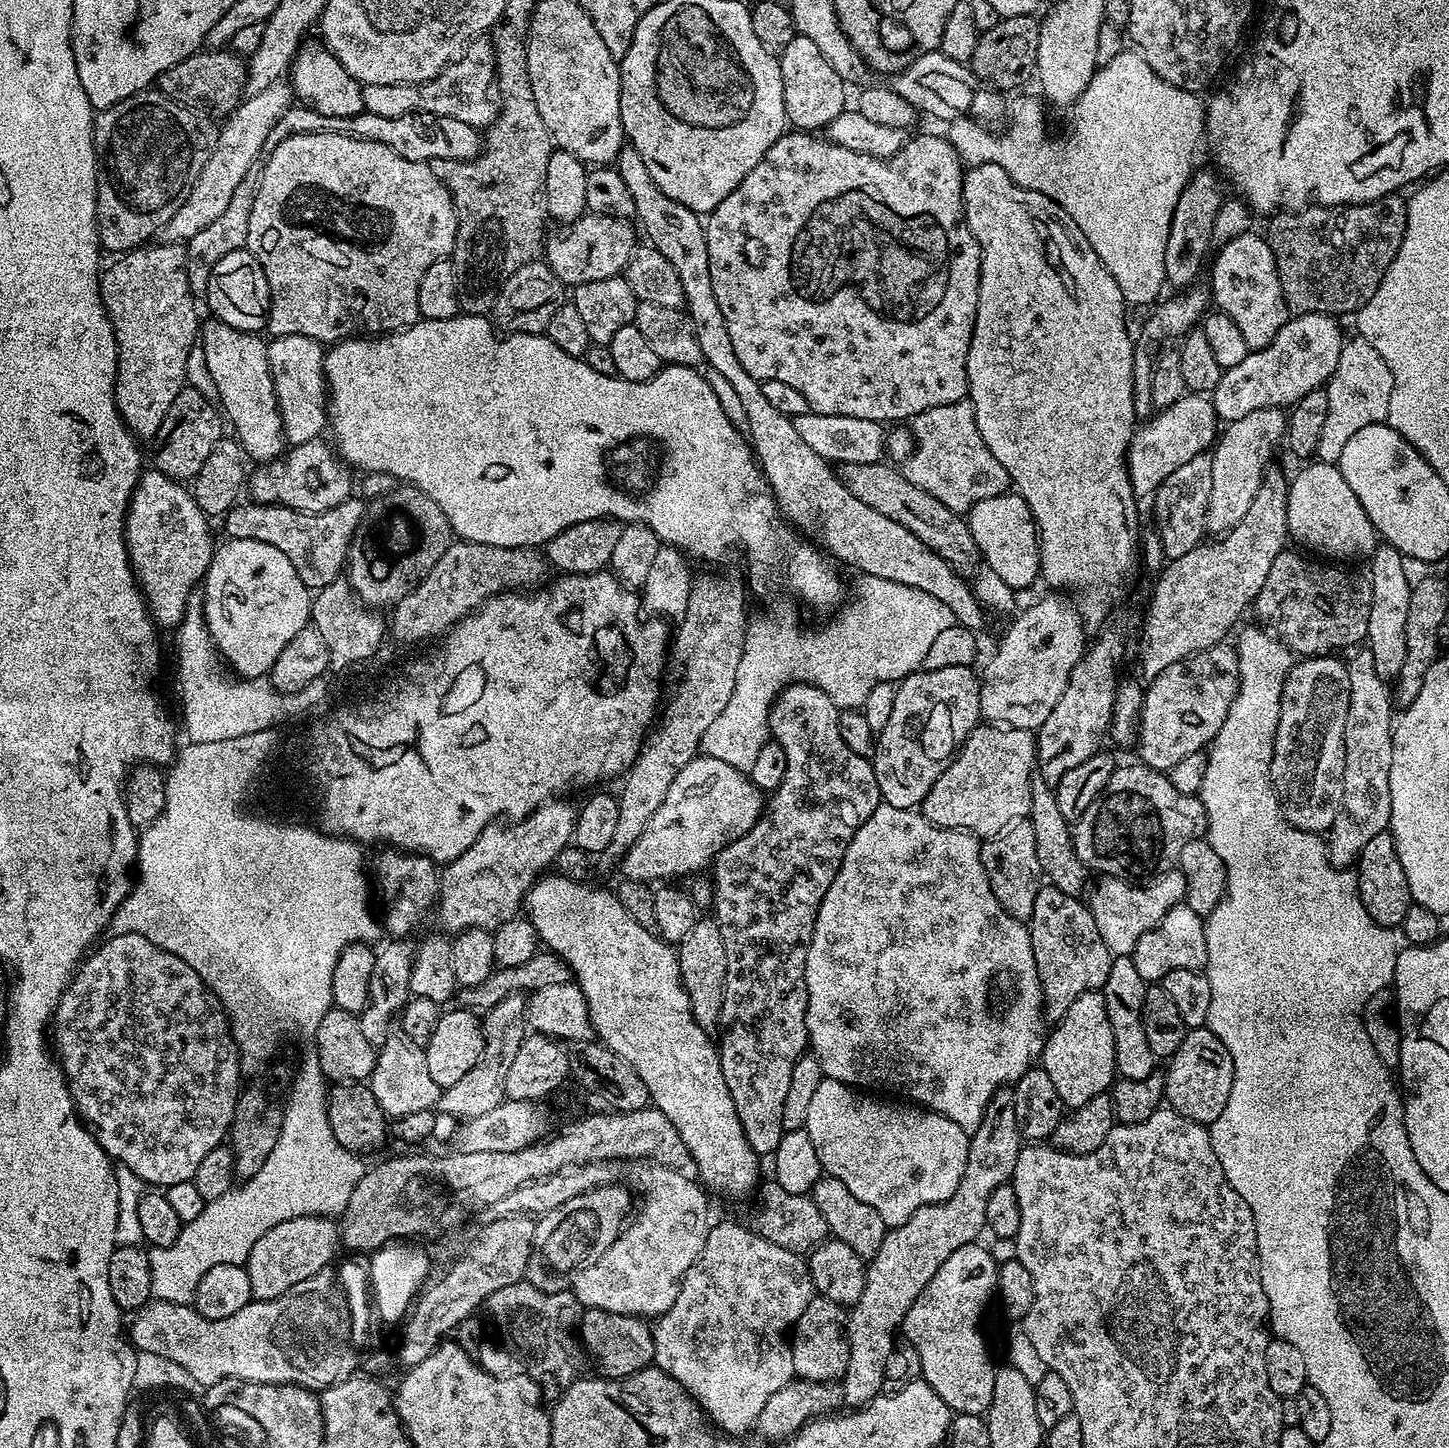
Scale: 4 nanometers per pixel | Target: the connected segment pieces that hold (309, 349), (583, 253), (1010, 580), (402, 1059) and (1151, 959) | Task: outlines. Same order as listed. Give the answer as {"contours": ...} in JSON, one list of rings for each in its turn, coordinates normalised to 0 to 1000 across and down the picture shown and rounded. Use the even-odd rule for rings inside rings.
{"contours":[[[[200,231],[193,233],[193,251],[192,249],[192,256],[190,258],[190,275],[193,278],[193,288],[196,295],[196,303],[199,307],[208,307],[219,303],[221,298],[227,295],[226,276],[225,276],[225,263],[224,261],[224,244],[224,241],[219,235],[211,233],[208,231]]],[[[404,148],[395,155],[384,157],[384,161],[378,164],[374,177],[381,184],[382,189],[390,198],[397,198],[404,195],[413,195],[413,192],[427,191],[431,187],[440,171],[440,158],[436,158],[437,153],[427,149],[413,149]],[[439,160],[439,160],[438,160]]],[[[694,341],[680,344],[671,349],[667,356],[678,389],[686,394],[696,405],[705,407],[709,406],[718,398],[718,374],[715,361],[709,347],[703,341]]],[[[275,709],[271,709],[261,722],[255,751],[258,758],[261,758],[261,764],[264,764],[266,771],[268,772],[288,769],[288,767],[298,768],[302,765],[305,753],[294,736],[293,722],[286,720],[283,714]]],[[[819,623],[812,624],[806,629],[805,634],[799,637],[783,653],[781,662],[785,673],[788,673],[790,678],[800,678],[807,670],[829,671],[834,665],[832,655],[832,642],[831,642],[832,633],[824,631]]]]}

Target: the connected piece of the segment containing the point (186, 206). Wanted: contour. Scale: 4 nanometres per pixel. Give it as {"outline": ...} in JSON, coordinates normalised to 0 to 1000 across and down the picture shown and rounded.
{"outline":[[[194,57],[189,59],[184,59],[181,65],[166,68],[163,75],[157,78],[156,82],[151,86],[149,102],[139,115],[139,120],[137,120],[137,126],[134,126],[128,140],[123,142],[120,151],[117,151],[117,153],[115,153],[113,158],[110,160],[110,165],[112,168],[127,169],[131,164],[134,164],[134,162],[142,159],[142,156],[145,156],[145,153],[148,153],[156,145],[156,142],[159,142],[159,137],[161,137],[161,131],[164,131],[164,128],[172,124],[171,118],[173,117],[177,107],[179,104],[180,106],[183,104],[189,84],[192,84],[192,81],[195,81],[196,77],[202,74],[203,64],[201,60],[199,61],[197,58]]]}

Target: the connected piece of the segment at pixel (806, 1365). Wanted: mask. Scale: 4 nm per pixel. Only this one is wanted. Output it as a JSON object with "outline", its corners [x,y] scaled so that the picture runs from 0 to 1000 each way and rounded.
{"outline":[[[565,894],[553,905],[553,910],[545,921],[547,937],[549,950],[559,954],[582,954],[584,943],[587,941],[587,930],[584,922],[584,903]]]}

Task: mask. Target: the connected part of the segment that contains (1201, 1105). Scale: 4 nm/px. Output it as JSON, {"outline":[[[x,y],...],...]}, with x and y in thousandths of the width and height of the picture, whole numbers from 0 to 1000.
{"outline":[[[832,709],[819,711],[816,722],[813,722],[805,735],[806,740],[803,741],[805,765],[824,775],[836,778],[841,769],[846,767],[846,761],[849,761],[849,750],[852,750],[852,733],[849,731],[849,725],[843,722],[843,717]]]}

